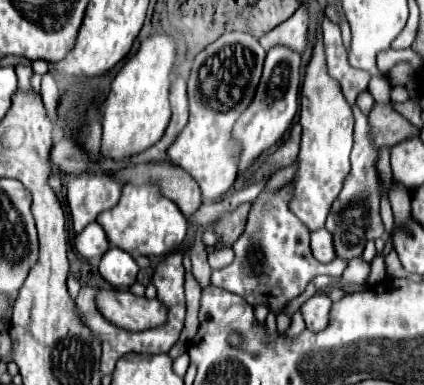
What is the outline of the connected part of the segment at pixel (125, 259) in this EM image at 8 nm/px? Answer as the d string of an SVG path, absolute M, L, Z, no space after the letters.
M112 247L100 261L100 275L114 287L130 287L136 283L138 265L126 251Z

